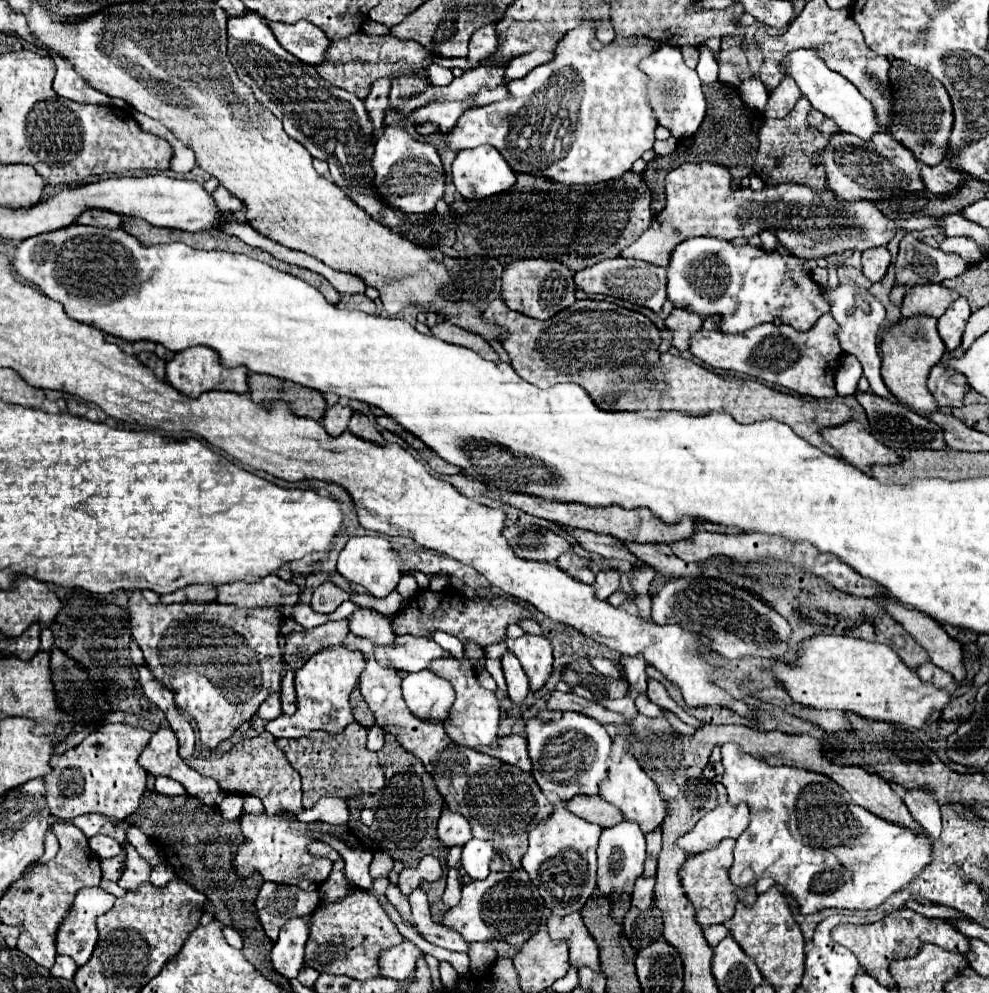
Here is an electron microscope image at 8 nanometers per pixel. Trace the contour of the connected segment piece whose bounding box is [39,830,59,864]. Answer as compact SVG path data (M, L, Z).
M49 830L47 832L47 848L45 848L45 854L43 854L43 858L39 860L39 862L49 862L55 854L59 852L59 840L57 840L57 836L53 834L53 830Z

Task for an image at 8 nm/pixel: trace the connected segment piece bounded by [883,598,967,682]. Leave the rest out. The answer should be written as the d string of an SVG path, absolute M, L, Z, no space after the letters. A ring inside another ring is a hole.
M883 598L883 602L887 604L887 612L895 616L895 620L899 620L899 624L903 624L903 628L929 652L931 662L935 666L949 672L955 678L955 682L965 680L967 672L963 664L961 644L953 640L937 620L917 610L905 608L893 598Z

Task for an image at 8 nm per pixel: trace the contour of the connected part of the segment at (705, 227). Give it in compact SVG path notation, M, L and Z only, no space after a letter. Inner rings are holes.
M681 164L667 174L667 206L653 218L647 232L641 234L631 246L621 250L623 258L637 258L651 264L667 266L669 254L675 244L693 236L715 236L723 240L735 240L739 236L751 238L761 230L773 230L777 240L797 258L815 260L845 250L869 250L887 246L897 230L921 232L929 226L937 226L937 218L911 218L893 222L883 216L871 200L843 200L831 190L815 192L809 186L799 184L777 184L765 186L755 192L751 188L731 188L729 170L719 164Z

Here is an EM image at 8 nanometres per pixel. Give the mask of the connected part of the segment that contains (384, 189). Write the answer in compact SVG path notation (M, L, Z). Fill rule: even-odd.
M401 124L387 126L385 132L377 138L371 166L375 172L371 184L383 202L391 208L399 208L405 214L429 214L435 210L437 200L443 198L445 176L437 150L431 144L413 140Z

